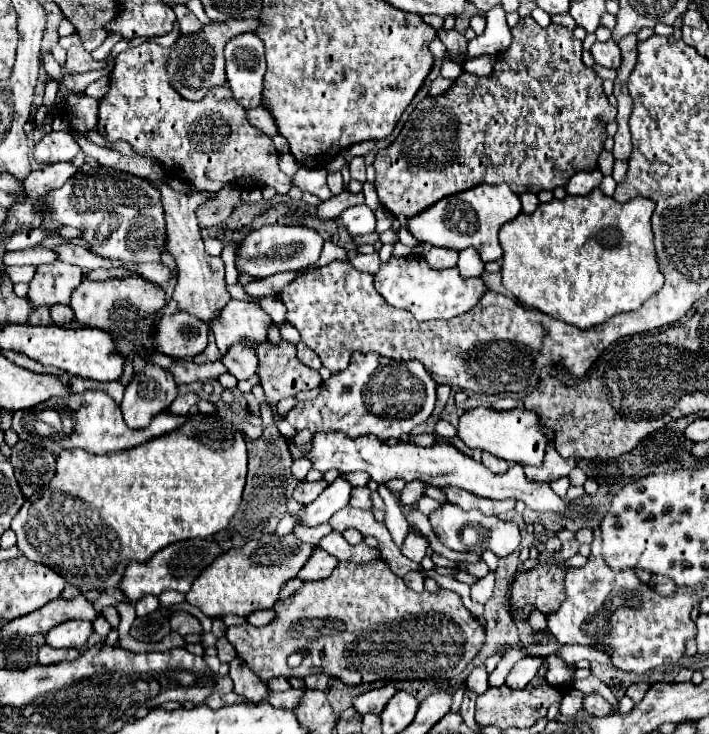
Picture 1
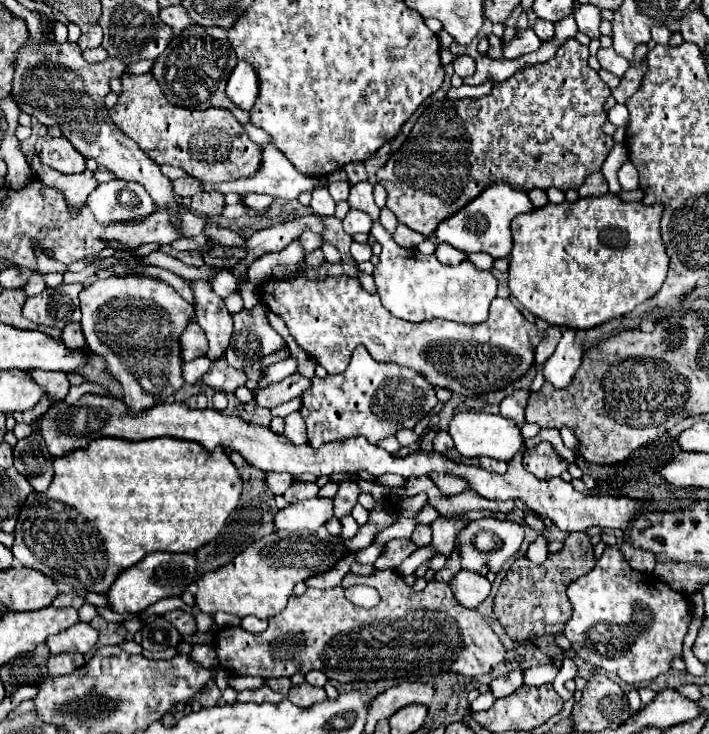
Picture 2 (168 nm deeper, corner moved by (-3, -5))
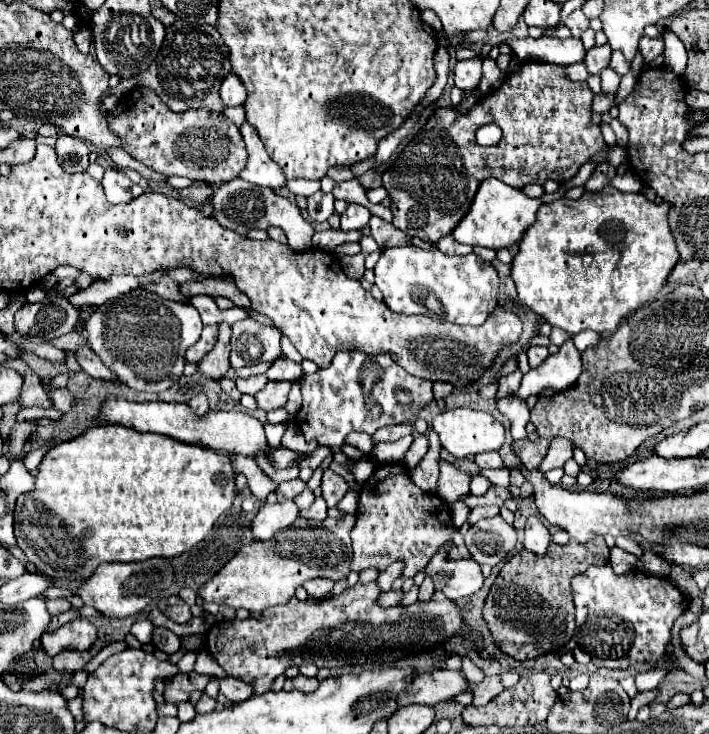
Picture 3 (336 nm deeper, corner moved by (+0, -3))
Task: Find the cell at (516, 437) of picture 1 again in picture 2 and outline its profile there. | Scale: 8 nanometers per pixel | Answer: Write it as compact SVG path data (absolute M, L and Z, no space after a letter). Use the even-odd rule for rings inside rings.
M460 411L452 417L448 433L454 439L454 447L462 457L492 457L500 461L510 461L516 453L524 451L524 437L520 427L502 415L490 415L484 411Z

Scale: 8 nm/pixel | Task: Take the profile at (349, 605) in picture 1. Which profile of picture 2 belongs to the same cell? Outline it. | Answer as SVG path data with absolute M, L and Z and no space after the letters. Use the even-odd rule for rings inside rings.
M378 571L378 573L372 573L372 575L352 575L348 573L342 581L340 587L336 589L328 589L328 591L320 591L320 589L308 589L304 595L296 597L292 595L288 599L288 605L274 617L268 619L268 629L262 631L262 633L248 633L244 631L242 627L222 627L216 631L216 653L218 653L218 661L222 665L222 669L234 673L234 675L256 675L256 677L262 677L262 679L272 679L272 677L292 677L294 673L308 673L312 669L318 669L322 673L328 675L328 679L332 681L338 681L338 683L354 683L354 681L378 681L378 679L416 679L416 677L424 677L424 675L438 675L438 673L446 673L446 671L454 671L454 673L462 673L462 675L468 675L468 677L474 677L474 675L484 675L484 673L490 673L498 663L504 661L506 657L506 649L502 645L502 641L494 635L494 631L488 627L488 623L482 619L482 615L476 613L476 609L468 609L468 607L462 607L454 597L452 597L452 591L450 591L450 585L448 583L440 583L440 581L430 581L426 585L426 589L422 593L414 593L404 581L402 577L396 573L396 571ZM352 585L370 585L374 587L378 593L380 593L380 603L372 609L360 609L356 605L352 605L346 597L344 597L344 589L352 587Z

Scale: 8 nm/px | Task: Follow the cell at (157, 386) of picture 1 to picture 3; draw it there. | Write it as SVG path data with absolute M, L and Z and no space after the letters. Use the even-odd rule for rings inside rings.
M141 289L95 307L91 317L85 319L85 335L93 353L115 373L117 381L121 381L123 385L135 391L147 391L147 393L163 393L183 375L185 351L187 347L197 343L197 339L201 337L201 329L203 323L193 305L169 301L159 297L157 293L149 293Z

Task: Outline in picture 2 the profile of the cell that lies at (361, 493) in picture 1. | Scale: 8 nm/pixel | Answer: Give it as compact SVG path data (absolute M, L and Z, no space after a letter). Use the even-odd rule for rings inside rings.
M340 481L338 493L334 495L334 517L344 517L352 511L360 495L360 487L354 481Z

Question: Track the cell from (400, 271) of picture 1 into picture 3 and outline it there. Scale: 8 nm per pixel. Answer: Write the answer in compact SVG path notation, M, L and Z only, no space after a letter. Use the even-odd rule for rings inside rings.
M415 245L383 249L375 265L375 285L381 289L385 305L395 313L425 315L457 325L483 325L497 307L499 295L497 271L475 253L447 257L437 249L423 251Z

